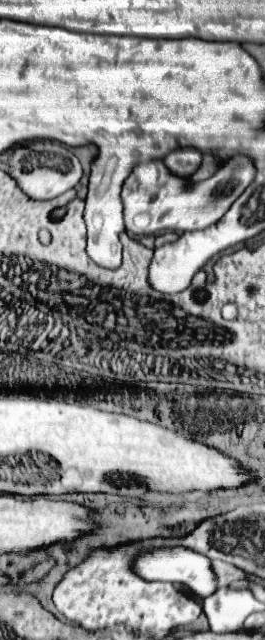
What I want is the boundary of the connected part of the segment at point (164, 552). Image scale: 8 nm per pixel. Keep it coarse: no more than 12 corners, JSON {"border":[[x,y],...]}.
{"border":[[185,546],[151,548],[133,558],[143,580],[217,590],[211,560]]}

